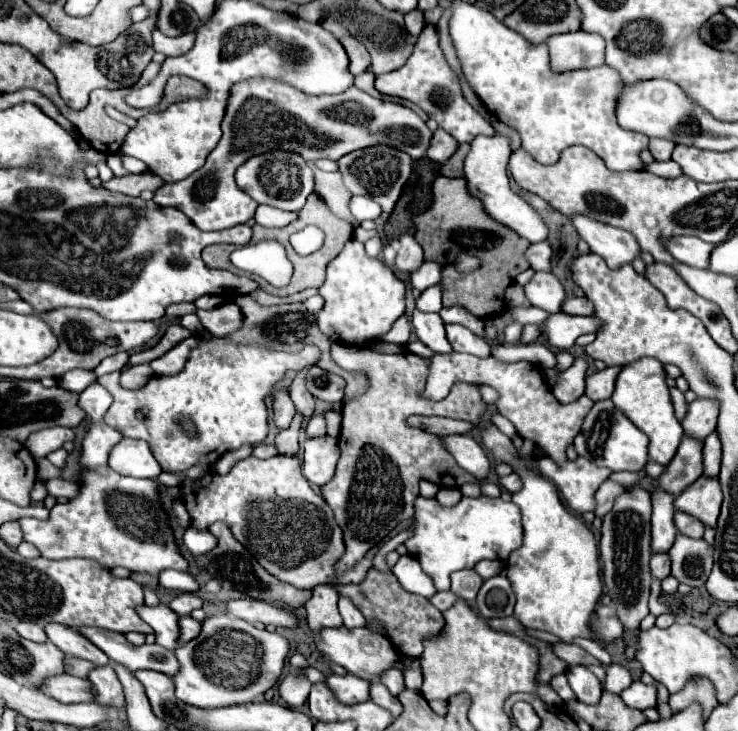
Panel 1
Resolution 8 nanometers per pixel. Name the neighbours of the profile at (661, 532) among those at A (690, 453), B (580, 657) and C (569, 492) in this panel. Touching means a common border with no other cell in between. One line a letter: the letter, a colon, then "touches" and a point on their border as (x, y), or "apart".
A: touches (667, 490)
B: apart
C: apart

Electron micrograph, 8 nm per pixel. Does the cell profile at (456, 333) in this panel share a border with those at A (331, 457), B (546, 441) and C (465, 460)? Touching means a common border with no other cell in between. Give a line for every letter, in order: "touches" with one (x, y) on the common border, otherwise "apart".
A: apart
B: touches (471, 354)
C: apart

